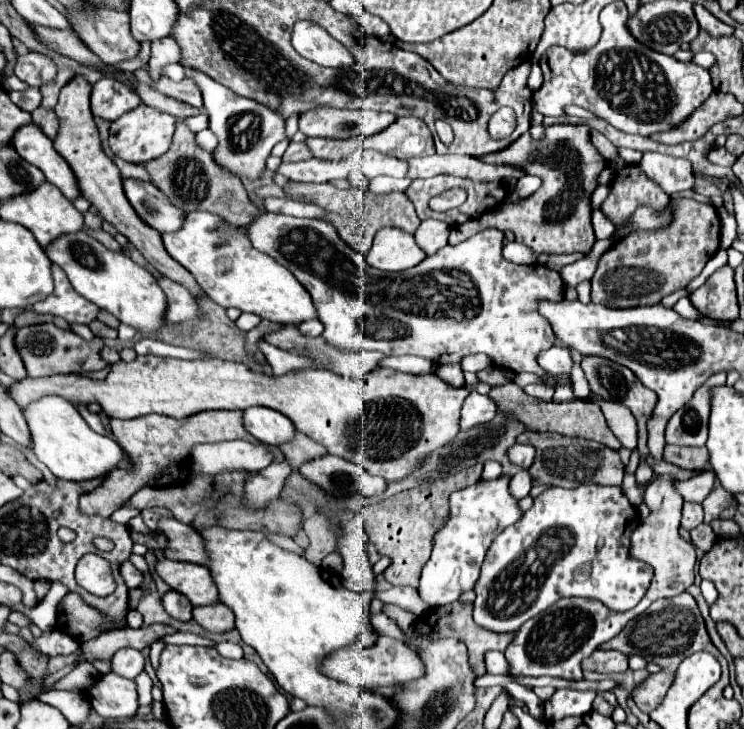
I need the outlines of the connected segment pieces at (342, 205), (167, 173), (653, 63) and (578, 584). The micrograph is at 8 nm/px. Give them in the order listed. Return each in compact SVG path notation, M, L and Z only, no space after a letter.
M278 172L274 174L274 182L281 187L287 183L286 187L284 187L284 193L290 199L306 201L306 203L322 207L326 211L326 215L322 219L336 227L342 241L346 245L350 245L352 249L366 255L370 251L370 247L372 247L372 239L374 239L378 229L382 229L382 227L400 227L400 229L404 229L408 233L414 233L418 229L418 215L414 211L414 205L410 203L410 199L404 193L394 191L394 193L386 193L386 195L376 195L372 191L365 191L369 187L369 182L362 185L360 183L362 177L366 179L362 173L354 172L354 175L352 172L348 173L346 179L353 189L338 189L332 183L298 183L298 181L288 180Z
M176 119L176 131L174 131L174 141L170 151L154 161L148 161L144 167L150 173L154 185L162 193L166 193L166 197L170 197L170 201L174 201L174 205L178 205L180 209L186 211L206 209L222 215L228 223L236 227L246 227L260 215L260 207L252 203L252 199L242 187L242 181L232 173L228 173L226 169L222 169L214 161L212 153L204 151L196 143L194 133L184 125L182 119Z
M622 1L606 5L600 13L600 41L584 51L572 53L562 45L552 45L542 57L544 83L534 91L534 111L544 117L560 117L564 105L578 105L592 111L624 133L650 137L682 125L714 91L710 73L696 63L682 63L674 57L646 49L634 41L626 29L628 9Z
M620 487L546 489L522 519L490 545L474 587L474 623L494 633L514 633L562 597L592 597L616 613L636 607L654 573L628 555L630 533L638 521Z

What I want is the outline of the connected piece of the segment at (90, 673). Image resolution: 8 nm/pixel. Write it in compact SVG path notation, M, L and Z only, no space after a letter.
M80 663L76 665L74 671L70 671L66 677L58 679L54 685L46 687L46 689L66 689L66 691L82 691L86 689L86 685L90 685L90 677L98 677L98 671L88 663Z

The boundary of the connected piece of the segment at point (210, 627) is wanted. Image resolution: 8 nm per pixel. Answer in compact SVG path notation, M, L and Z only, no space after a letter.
M214 603L214 605L204 605L204 607L194 607L192 609L194 621L198 621L206 631L214 631L214 633L224 633L234 629L234 615L232 611L222 605L222 603Z

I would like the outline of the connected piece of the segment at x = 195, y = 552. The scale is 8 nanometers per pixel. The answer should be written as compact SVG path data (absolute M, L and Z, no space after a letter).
M162 517L158 521L158 527L168 539L164 557L174 559L174 561L190 561L198 565L204 565L208 561L200 533L196 533L188 525L182 525L180 521L172 517Z

